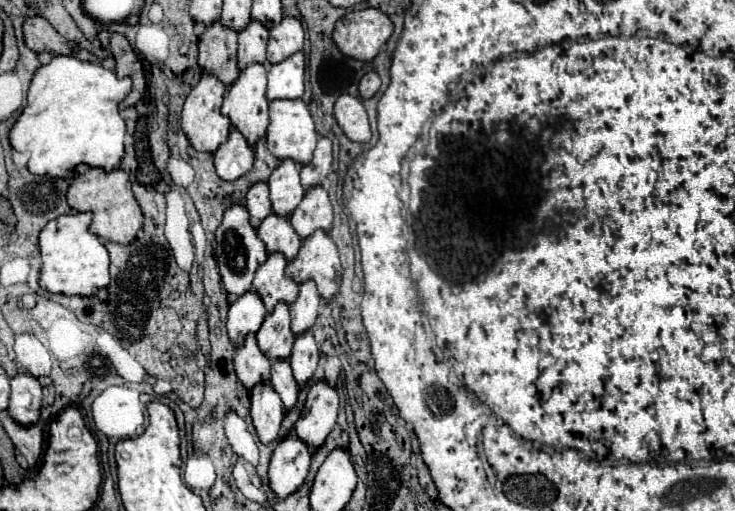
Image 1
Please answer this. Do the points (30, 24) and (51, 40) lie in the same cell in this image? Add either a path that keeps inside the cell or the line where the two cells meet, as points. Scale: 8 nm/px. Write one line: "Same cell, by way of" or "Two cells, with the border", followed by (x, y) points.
Same cell, by way of (39, 34)

